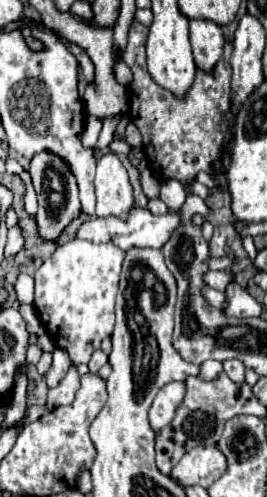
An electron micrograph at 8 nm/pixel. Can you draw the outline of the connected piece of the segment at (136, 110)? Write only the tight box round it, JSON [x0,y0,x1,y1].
[123,21,231,183]

